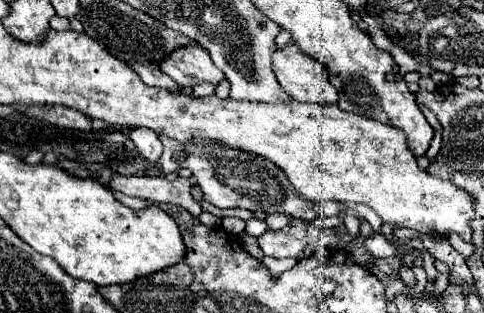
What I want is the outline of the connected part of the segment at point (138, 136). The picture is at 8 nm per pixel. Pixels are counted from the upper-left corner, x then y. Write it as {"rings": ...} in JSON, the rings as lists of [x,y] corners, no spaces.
{"rings":[[[133,128],[129,132],[129,138],[133,138],[137,150],[153,164],[159,160],[161,152],[163,152],[163,144],[159,140],[159,136],[153,132],[153,130],[147,130],[147,128]]]}

